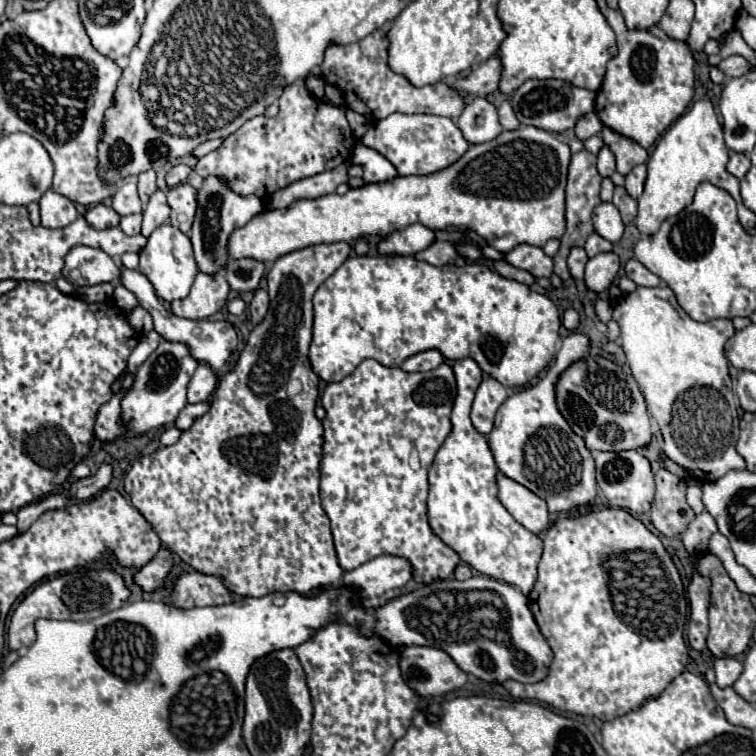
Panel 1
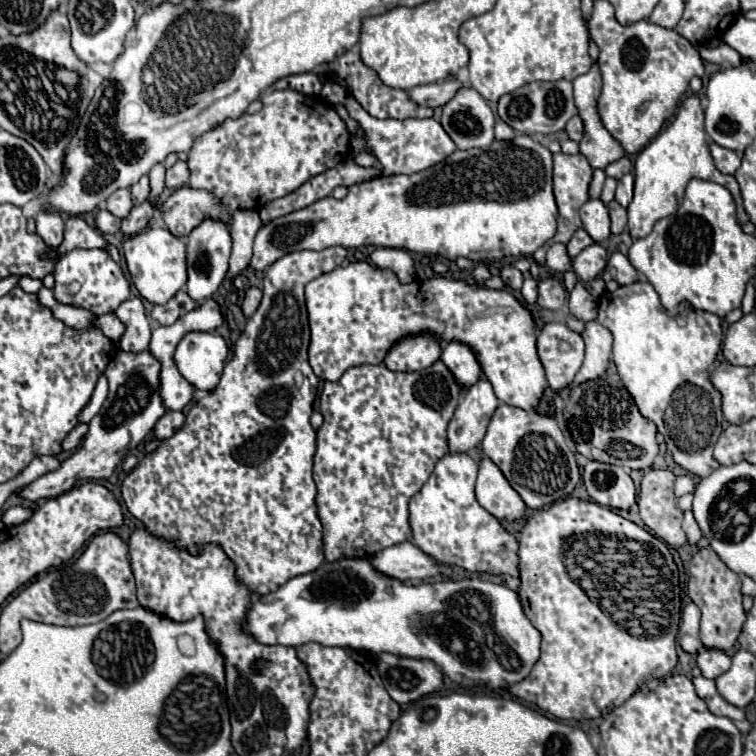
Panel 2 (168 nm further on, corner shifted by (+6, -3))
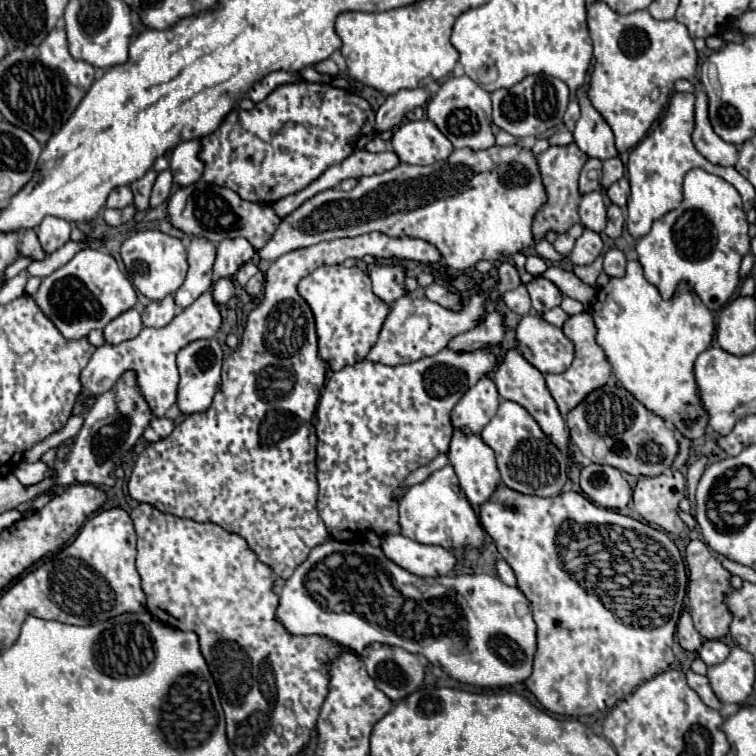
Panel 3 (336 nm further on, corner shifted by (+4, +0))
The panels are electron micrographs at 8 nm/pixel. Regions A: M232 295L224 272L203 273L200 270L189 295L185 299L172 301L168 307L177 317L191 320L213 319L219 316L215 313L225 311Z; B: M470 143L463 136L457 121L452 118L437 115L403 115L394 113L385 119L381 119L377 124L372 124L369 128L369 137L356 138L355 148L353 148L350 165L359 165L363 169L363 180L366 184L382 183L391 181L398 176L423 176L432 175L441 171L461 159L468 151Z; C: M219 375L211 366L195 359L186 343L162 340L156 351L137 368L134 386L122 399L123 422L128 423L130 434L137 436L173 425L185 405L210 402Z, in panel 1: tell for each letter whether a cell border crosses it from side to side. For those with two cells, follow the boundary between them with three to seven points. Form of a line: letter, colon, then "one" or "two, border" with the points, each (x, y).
A: one
B: two, border (362, 138), (361, 140), (365, 144), (378, 150), (393, 165), (398, 175)
C: two, border (202, 365), (194, 372), (187, 385), (186, 401), (188, 403)

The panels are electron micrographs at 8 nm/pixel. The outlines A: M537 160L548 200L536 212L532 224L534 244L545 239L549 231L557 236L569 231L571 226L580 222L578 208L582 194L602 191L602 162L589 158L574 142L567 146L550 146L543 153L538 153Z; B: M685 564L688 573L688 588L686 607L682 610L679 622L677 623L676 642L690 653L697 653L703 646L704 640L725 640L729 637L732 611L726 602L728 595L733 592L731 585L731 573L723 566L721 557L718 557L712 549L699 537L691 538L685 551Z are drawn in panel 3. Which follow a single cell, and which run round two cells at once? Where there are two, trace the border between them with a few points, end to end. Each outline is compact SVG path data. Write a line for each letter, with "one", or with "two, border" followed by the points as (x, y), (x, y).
A: two, border (589, 158), (584, 163), (578, 176), (578, 191), (581, 194)
B: two, border (686, 608), (689, 610), (694, 628), (704, 639)

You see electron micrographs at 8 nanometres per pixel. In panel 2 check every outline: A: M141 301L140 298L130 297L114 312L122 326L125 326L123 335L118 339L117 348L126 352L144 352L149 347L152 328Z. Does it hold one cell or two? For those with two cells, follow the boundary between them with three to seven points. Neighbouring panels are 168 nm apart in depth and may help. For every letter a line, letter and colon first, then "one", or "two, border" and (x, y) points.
A: one

